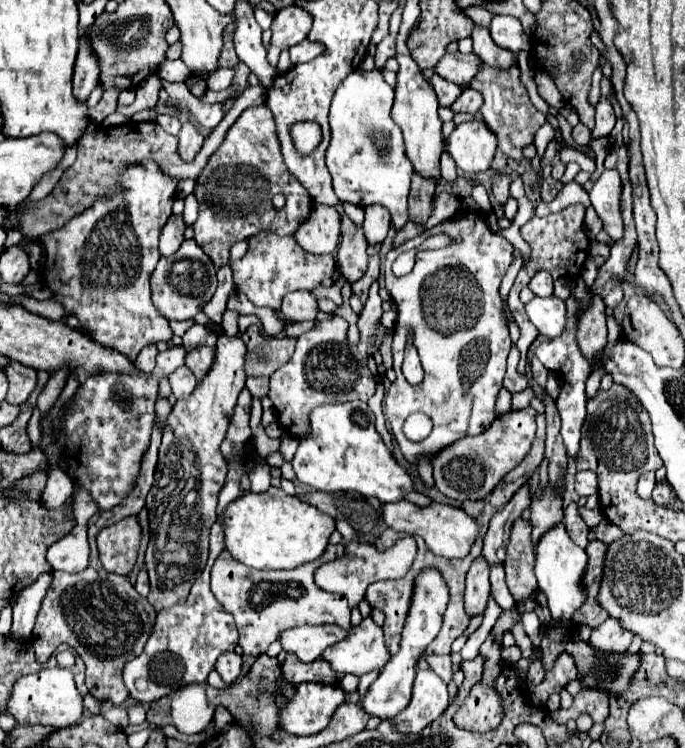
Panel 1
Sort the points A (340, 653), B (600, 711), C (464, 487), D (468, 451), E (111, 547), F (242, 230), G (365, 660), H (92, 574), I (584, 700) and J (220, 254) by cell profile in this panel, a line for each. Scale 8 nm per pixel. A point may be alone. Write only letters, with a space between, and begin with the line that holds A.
A G
B I
C D
E
F J
H

